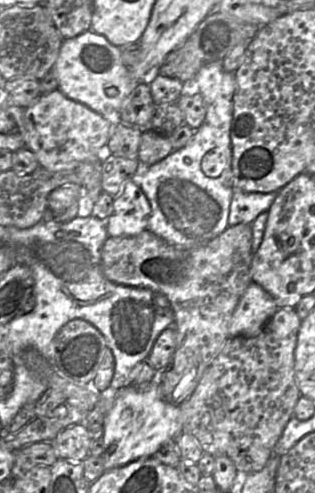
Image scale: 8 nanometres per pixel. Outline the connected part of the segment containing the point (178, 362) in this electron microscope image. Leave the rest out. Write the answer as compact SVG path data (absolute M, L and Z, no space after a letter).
M239 223L192 250L176 248L148 229L132 237L108 236L101 249L104 276L111 282L147 288L164 295L174 313L178 346L169 367L157 374L162 397L172 402L172 393L185 372L195 371L197 381L229 337L235 308L252 282L252 229Z

